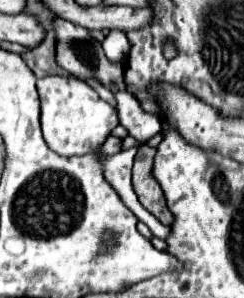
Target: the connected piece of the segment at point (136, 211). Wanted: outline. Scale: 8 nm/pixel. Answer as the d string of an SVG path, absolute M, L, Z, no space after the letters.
M137 147L131 149L121 149L117 155L111 157L103 157L103 177L107 177L107 183L113 185L113 189L119 193L121 201L133 211L133 215L143 221L151 233L159 239L167 239L169 235L169 227L163 227L163 223L159 223L137 199L133 187L131 187L131 165L133 165L133 157L137 153Z

